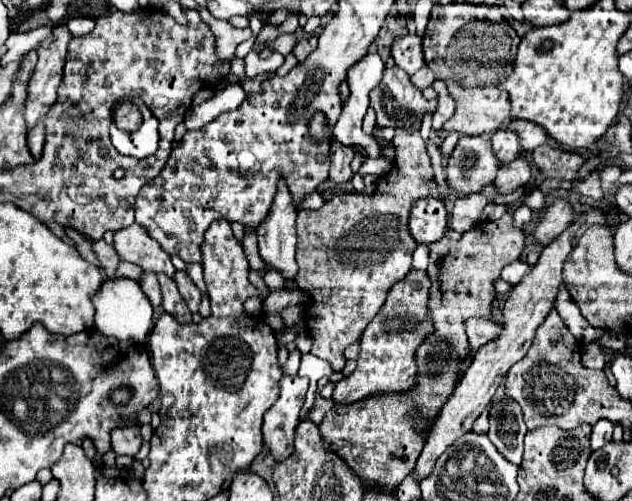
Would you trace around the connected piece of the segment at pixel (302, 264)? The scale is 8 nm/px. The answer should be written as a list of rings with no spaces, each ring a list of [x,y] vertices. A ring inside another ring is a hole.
[[[397,128],[392,140],[396,145],[395,167],[379,180],[373,194],[361,194],[361,192],[333,194],[333,198],[327,200],[319,210],[299,210],[297,216],[299,272],[295,276],[295,284],[313,294],[313,304],[305,312],[305,322],[309,328],[309,336],[313,340],[311,352],[331,362],[335,372],[343,370],[345,366],[343,350],[361,338],[365,326],[381,310],[393,282],[405,278],[405,274],[411,270],[411,254],[417,246],[415,238],[409,232],[409,214],[415,200],[429,196],[429,190],[425,190],[425,178],[431,178],[433,170],[425,148],[425,140],[421,138],[421,132],[417,128]],[[309,258],[329,258],[331,262],[317,264]],[[335,258],[345,258],[345,270],[343,262],[337,264]]]

